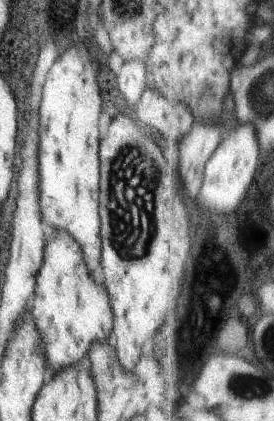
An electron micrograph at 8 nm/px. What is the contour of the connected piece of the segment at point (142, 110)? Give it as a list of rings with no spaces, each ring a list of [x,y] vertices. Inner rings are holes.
[[[145,88],[139,106],[135,110],[135,118],[139,120],[139,126],[147,128],[145,134],[149,134],[151,128],[155,128],[155,132],[159,132],[163,138],[167,140],[181,140],[183,136],[187,136],[191,132],[195,116],[191,106],[183,106],[173,102],[167,102],[161,98],[159,92]]]

